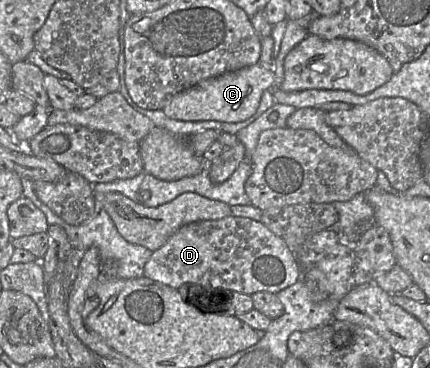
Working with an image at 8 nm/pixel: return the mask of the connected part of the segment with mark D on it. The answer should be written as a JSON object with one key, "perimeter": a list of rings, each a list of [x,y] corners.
{"perimeter":[[[227,216],[219,220],[206,220],[180,227],[159,249],[153,251],[144,266],[143,276],[175,289],[190,288],[195,295],[207,290],[228,290],[252,295],[256,292],[278,293],[295,284],[301,276],[302,266],[283,239],[260,221],[246,217]]]}

